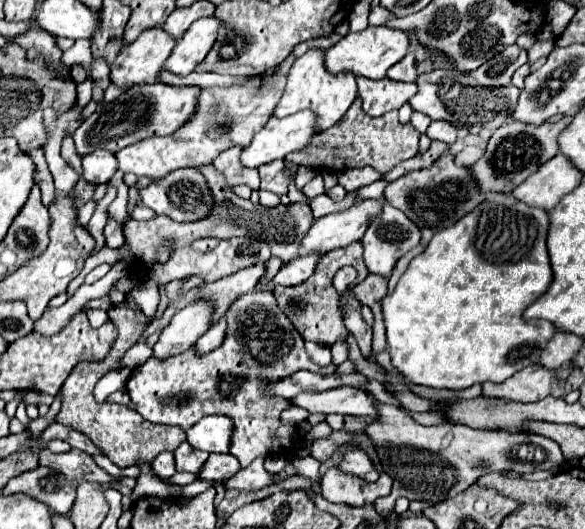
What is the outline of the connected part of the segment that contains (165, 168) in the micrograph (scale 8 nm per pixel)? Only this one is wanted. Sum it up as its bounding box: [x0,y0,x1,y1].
[117,56,293,178]

